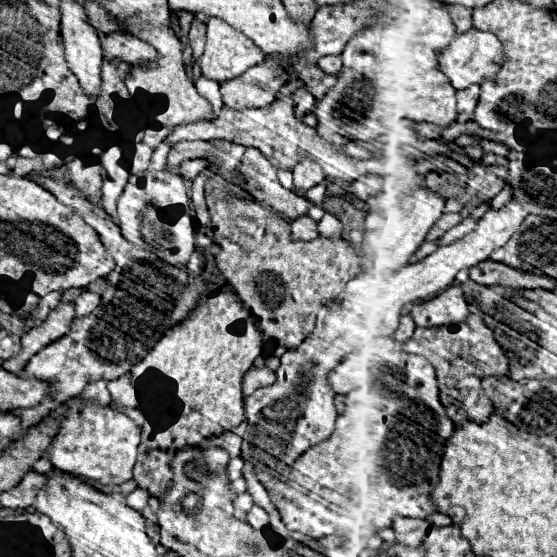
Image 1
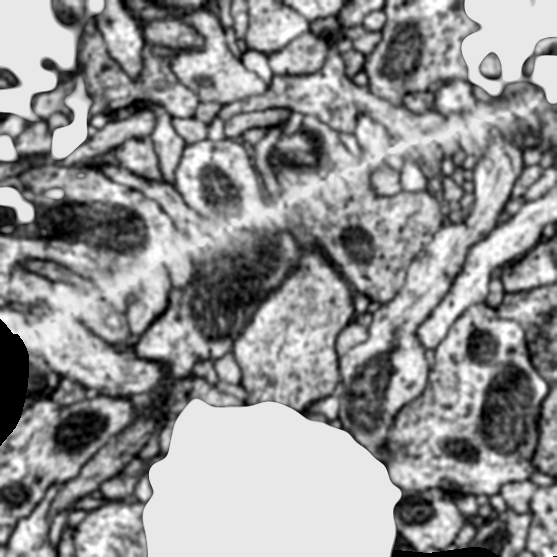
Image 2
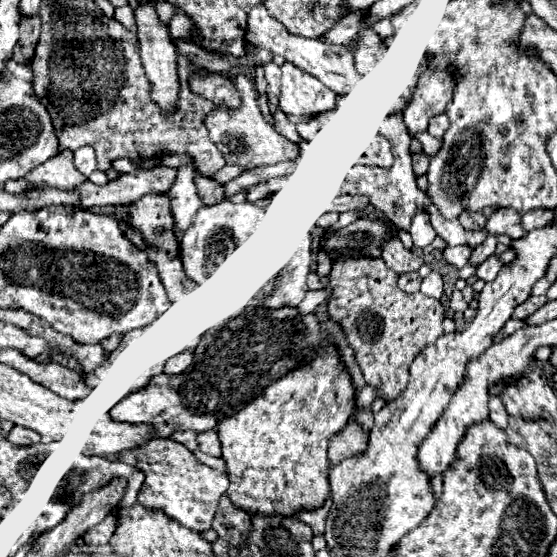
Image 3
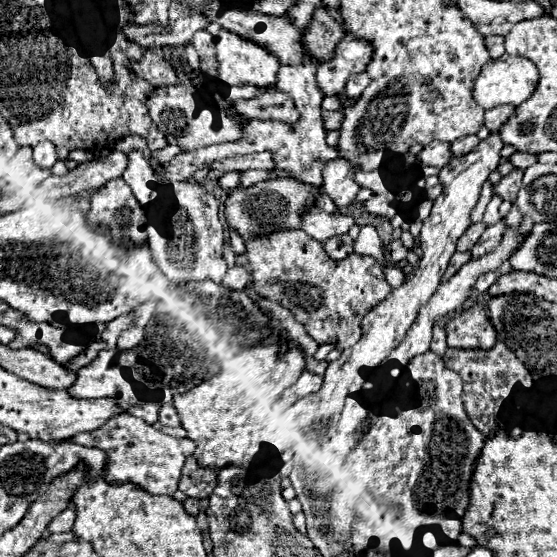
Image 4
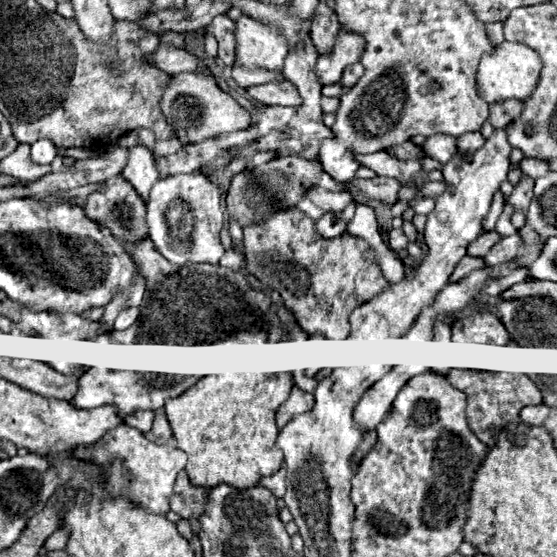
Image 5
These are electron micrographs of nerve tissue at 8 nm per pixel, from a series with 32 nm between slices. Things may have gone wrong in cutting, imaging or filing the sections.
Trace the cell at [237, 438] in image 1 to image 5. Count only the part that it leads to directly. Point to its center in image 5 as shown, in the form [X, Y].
[278, 484]

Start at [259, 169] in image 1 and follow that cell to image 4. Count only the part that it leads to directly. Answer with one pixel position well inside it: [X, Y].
[319, 224]

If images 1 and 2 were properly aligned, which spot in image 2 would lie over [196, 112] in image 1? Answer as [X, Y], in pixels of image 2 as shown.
[247, 86]

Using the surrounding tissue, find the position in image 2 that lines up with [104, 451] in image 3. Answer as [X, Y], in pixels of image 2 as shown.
[131, 393]

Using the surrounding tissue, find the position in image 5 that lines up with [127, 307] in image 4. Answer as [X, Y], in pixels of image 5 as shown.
[120, 289]

